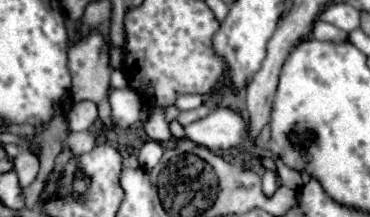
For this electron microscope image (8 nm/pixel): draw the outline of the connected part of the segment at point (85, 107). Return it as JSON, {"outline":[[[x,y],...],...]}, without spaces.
{"outline":[[[91,101],[75,102],[66,116],[70,131],[78,132],[89,130],[98,119],[96,105]]]}

